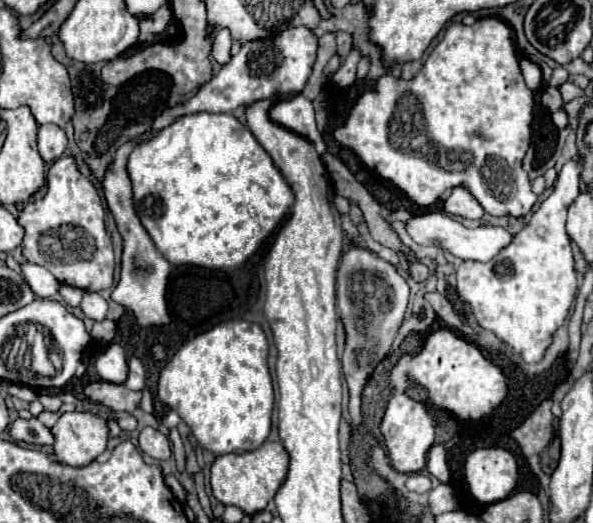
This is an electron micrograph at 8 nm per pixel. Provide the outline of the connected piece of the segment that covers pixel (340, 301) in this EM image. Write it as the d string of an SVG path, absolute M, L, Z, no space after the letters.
M351 244L351 248L341 256L337 268L337 310L345 330L345 348L341 358L343 376L349 388L349 414L353 422L361 422L361 394L373 374L375 366L385 360L393 346L397 330L403 322L405 308L409 302L409 284L397 272L397 268L371 252Z

